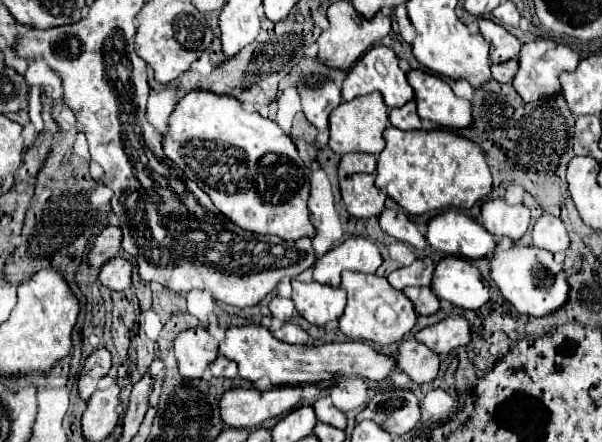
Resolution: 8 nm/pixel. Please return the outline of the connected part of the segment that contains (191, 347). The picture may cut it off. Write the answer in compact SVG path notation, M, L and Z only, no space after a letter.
M200 327L186 329L174 339L174 353L176 353L176 359L178 359L180 375L184 379L202 379L202 373L210 367L210 363L218 355L218 343L212 339L212 335L206 329L200 329Z

